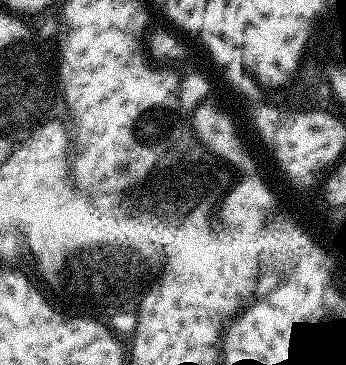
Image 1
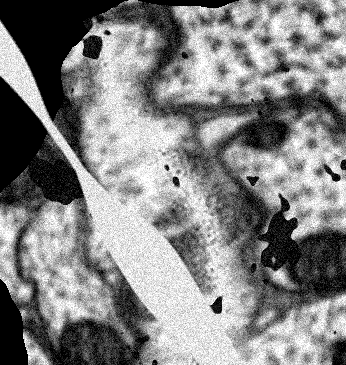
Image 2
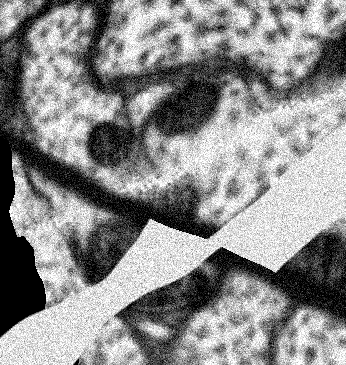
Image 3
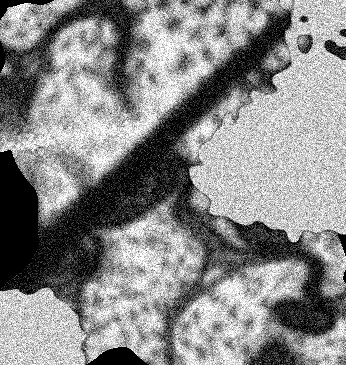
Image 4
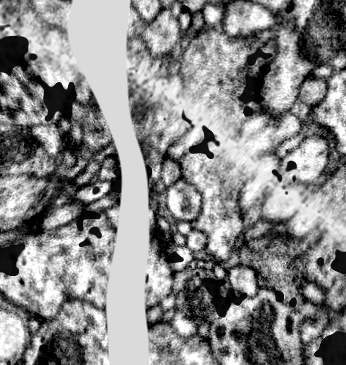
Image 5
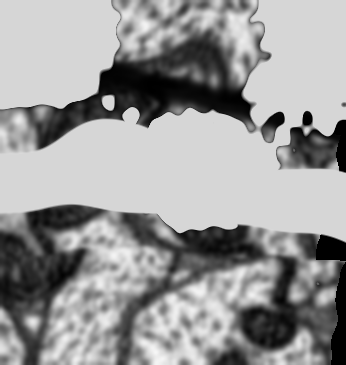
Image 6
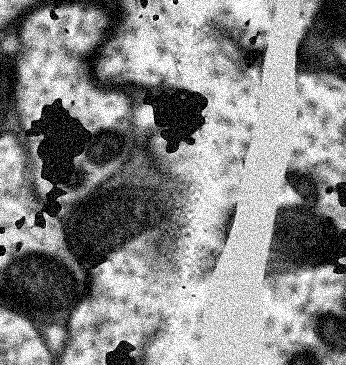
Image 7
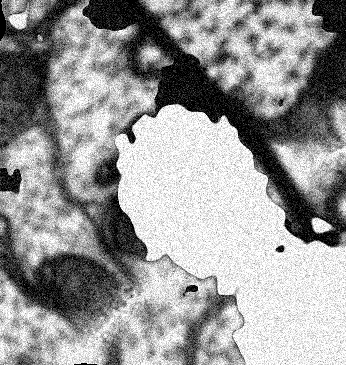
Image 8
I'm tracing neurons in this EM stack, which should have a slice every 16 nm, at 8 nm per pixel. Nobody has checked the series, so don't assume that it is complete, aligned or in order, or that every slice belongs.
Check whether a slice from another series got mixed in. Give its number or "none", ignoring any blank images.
5

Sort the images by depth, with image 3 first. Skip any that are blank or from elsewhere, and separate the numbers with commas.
3, 4, 1, 6, 2, 7, 8

